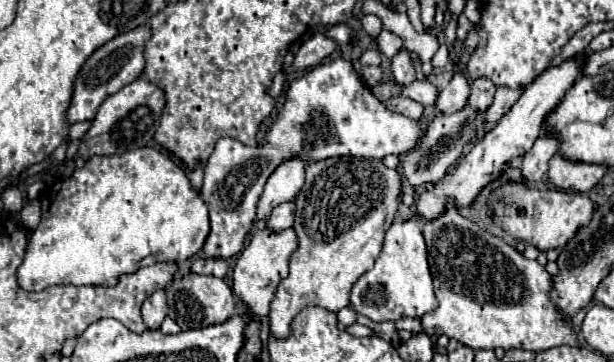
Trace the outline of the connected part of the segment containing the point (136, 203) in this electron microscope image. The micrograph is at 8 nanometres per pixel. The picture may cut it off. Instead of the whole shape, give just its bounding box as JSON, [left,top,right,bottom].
[18,147,210,291]

